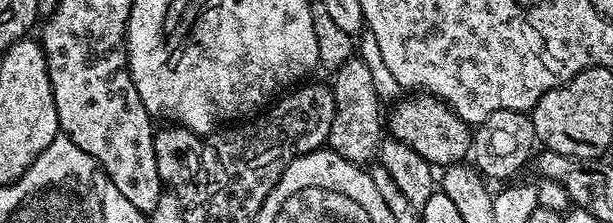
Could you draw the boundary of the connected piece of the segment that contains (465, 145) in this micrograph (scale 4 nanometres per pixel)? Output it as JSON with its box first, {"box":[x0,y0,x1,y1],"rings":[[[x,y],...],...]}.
{"box":[386,92,473,168],"rings":[[[416,92],[413,98],[401,97],[395,103],[392,115],[386,118],[386,130],[391,137],[414,148],[436,168],[447,168],[463,163],[472,149],[473,131],[469,123],[461,120],[440,98],[427,92]]]}

